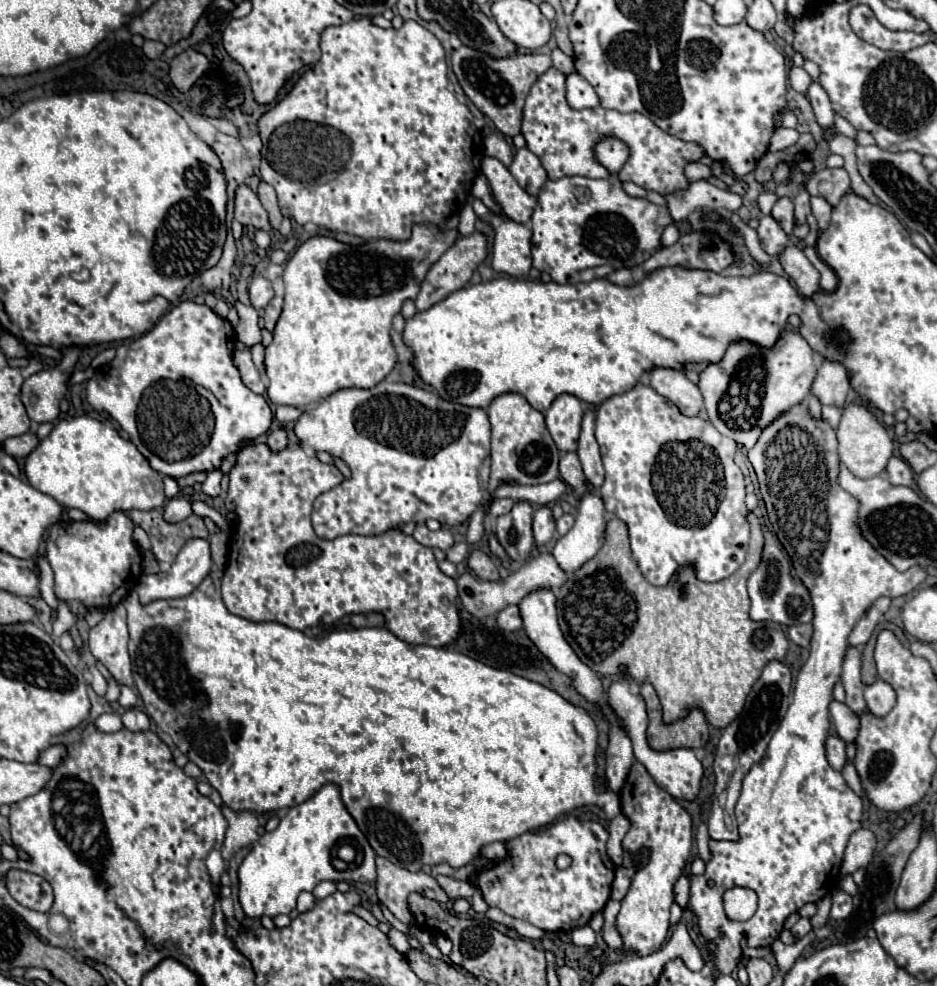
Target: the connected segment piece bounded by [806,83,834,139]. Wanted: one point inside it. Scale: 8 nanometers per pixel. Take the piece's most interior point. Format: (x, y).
(816, 95)

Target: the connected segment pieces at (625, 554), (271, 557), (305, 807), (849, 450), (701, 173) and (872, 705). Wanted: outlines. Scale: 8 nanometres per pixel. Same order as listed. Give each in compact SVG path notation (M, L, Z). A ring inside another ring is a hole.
M748 513L748 523L752 529L750 549L744 565L734 575L722 581L702 583L692 567L682 567L682 571L678 571L678 575L674 575L674 579L666 583L666 587L654 587L646 583L646 577L638 571L638 563L634 563L626 523L622 523L620 519L610 519L606 527L606 541L598 551L598 555L586 561L578 571L570 575L570 579L560 589L554 591L558 599L560 629L566 641L570 643L570 647L574 649L574 653L592 671L606 677L616 677L618 667L626 665L630 677L642 683L640 695L646 699L648 717L650 717L648 743L656 751L666 751L676 747L690 747L690 749L704 747L708 741L708 721L714 727L730 725L742 711L746 695L750 693L752 685L758 681L764 665L774 659L784 661L786 657L788 639L782 627L778 623L762 623L762 621L752 621L748 617L750 599L746 593L746 581L750 573L758 567L764 547L762 527L754 513Z
M252 443L252 445L242 447L238 451L238 465L230 471L230 487L228 487L228 495L226 495L226 501L224 501L226 511L232 511L232 513L238 515L234 535L232 535L232 541L228 545L228 565L224 569L224 579L222 579L222 599L224 599L226 609L230 613L234 613L238 617L244 617L244 619L250 619L250 621L276 621L276 623L282 623L286 627L298 629L298 631L304 631L306 627L314 627L314 625L320 625L320 623L332 625L344 615L378 611L386 617L386 627L406 643L432 645L432 647L450 645L456 639L458 631L460 631L460 617L458 617L458 609L456 609L456 603L454 603L456 597L458 597L456 581L452 577L446 577L438 569L438 563L436 563L434 553L432 553L430 547L422 547L412 535L402 533L400 527L390 529L382 535L368 535L368 537L364 537L364 535L346 535L346 537L336 537L332 541L324 541L324 539L316 537L316 533L312 529L312 523L310 523L312 503L320 493L330 491L332 487L336 487L340 483L342 483L342 473L336 469L336 465L326 465L326 463L318 461L316 457L308 457L302 449L284 449L280 453L270 453L266 443Z
M326 783L318 793L314 793L308 801L294 805L288 809L286 817L280 819L276 831L264 833L244 857L238 879L240 879L240 905L248 917L274 917L280 913L290 913L296 907L296 897L300 891L312 891L320 881L374 881L374 849L368 839L362 835L352 815L346 811L338 785ZM340 845L352 845L358 853L362 853L362 863L358 863L352 871L334 869L332 861L336 857L336 849Z
M850 403L842 407L842 419L836 429L838 435L838 453L840 461L860 479L868 479L880 475L886 469L888 459L894 453L894 443L886 431L886 427L878 421L876 413L864 403Z
M690 163L686 165L686 177L690 181L700 181L700 179L710 179L712 177L712 167L704 163Z
M878 679L876 683L864 687L864 699L866 699L866 705L868 705L870 713L882 717L882 715L890 713L890 709L894 707L896 693L886 681Z

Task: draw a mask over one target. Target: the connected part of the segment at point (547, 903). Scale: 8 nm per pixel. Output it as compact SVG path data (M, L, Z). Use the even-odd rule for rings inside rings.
M568 815L544 831L524 833L508 841L510 857L494 863L488 871L478 871L472 883L482 889L490 907L524 919L544 931L570 931L588 925L594 913L602 911L610 899L610 885L614 881L614 863L606 853L608 831L596 821L578 821ZM560 853L572 857L570 869L560 871L554 861Z

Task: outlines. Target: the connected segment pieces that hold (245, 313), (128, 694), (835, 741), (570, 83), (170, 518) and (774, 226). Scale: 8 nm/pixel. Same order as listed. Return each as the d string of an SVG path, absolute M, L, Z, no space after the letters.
M236 301L234 307L236 307L238 317L240 317L240 323L236 325L238 341L246 343L248 347L256 345L262 339L260 337L260 327L258 327L258 313L252 307L248 307L248 305L240 303L240 301Z
M122 687L122 695L120 695L120 705L122 707L126 707L126 709L130 709L130 707L136 707L136 703L138 703L138 695L130 689L130 687Z
M836 735L826 739L826 757L830 767L834 767L836 771L842 771L846 765L846 751L844 751L844 741Z
M570 73L566 77L566 101L572 109L588 109L598 105L598 95L582 75Z
M174 497L166 503L164 507L164 519L166 523L178 523L186 517L192 515L192 507L190 507L190 501L182 499L182 497Z
M762 217L756 231L760 237L762 249L772 257L780 255L790 245L790 237L782 231L780 223L774 217Z

